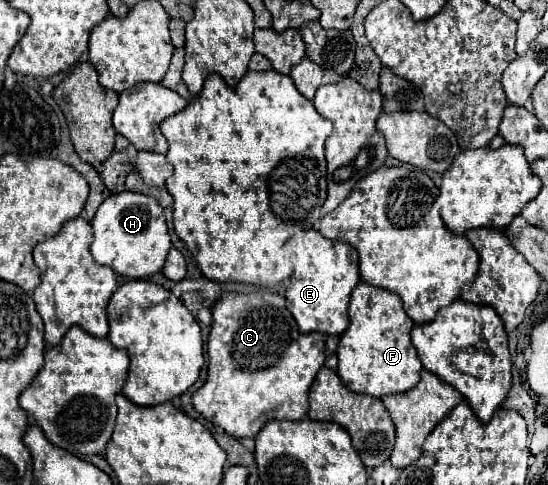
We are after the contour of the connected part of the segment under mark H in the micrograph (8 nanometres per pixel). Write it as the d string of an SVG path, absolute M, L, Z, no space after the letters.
M137 192L111 194L97 208L93 218L93 244L91 254L97 264L113 268L117 274L127 278L145 278L159 272L165 264L167 252L171 248L171 238L167 232L165 212L159 202L151 196Z

